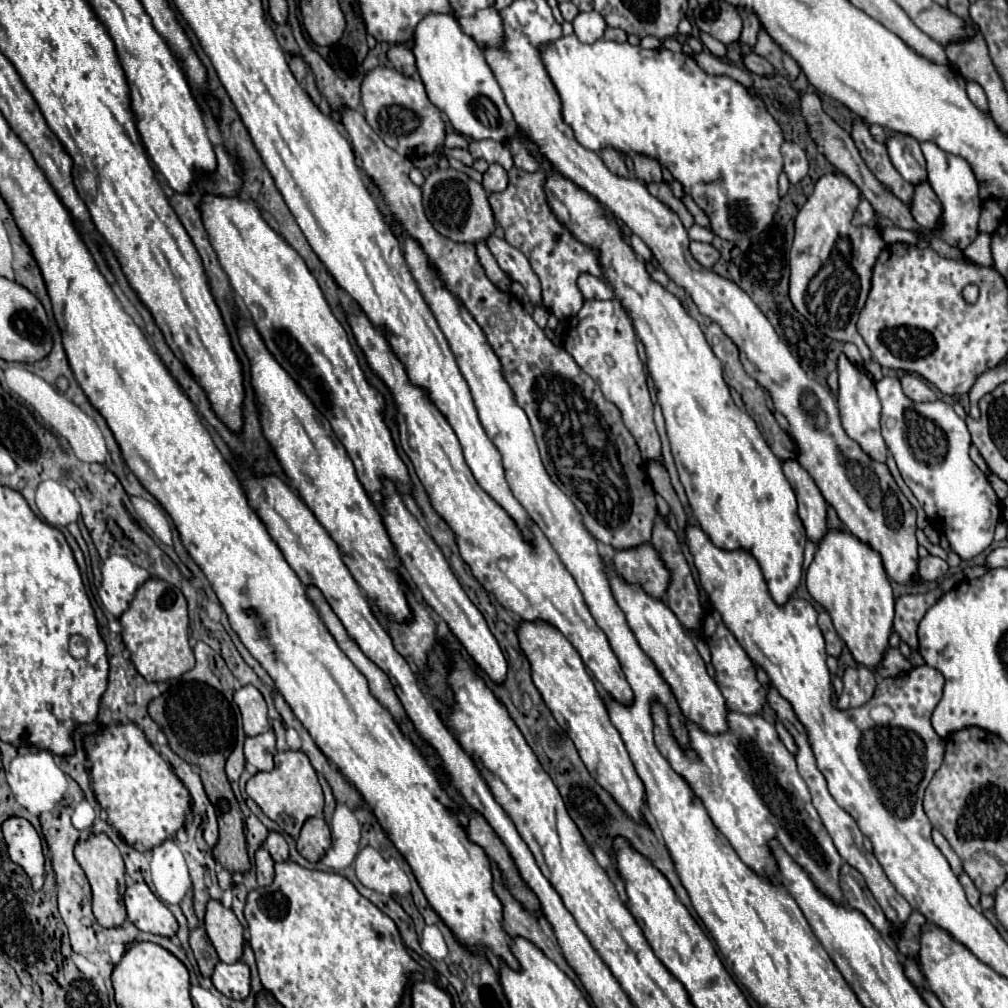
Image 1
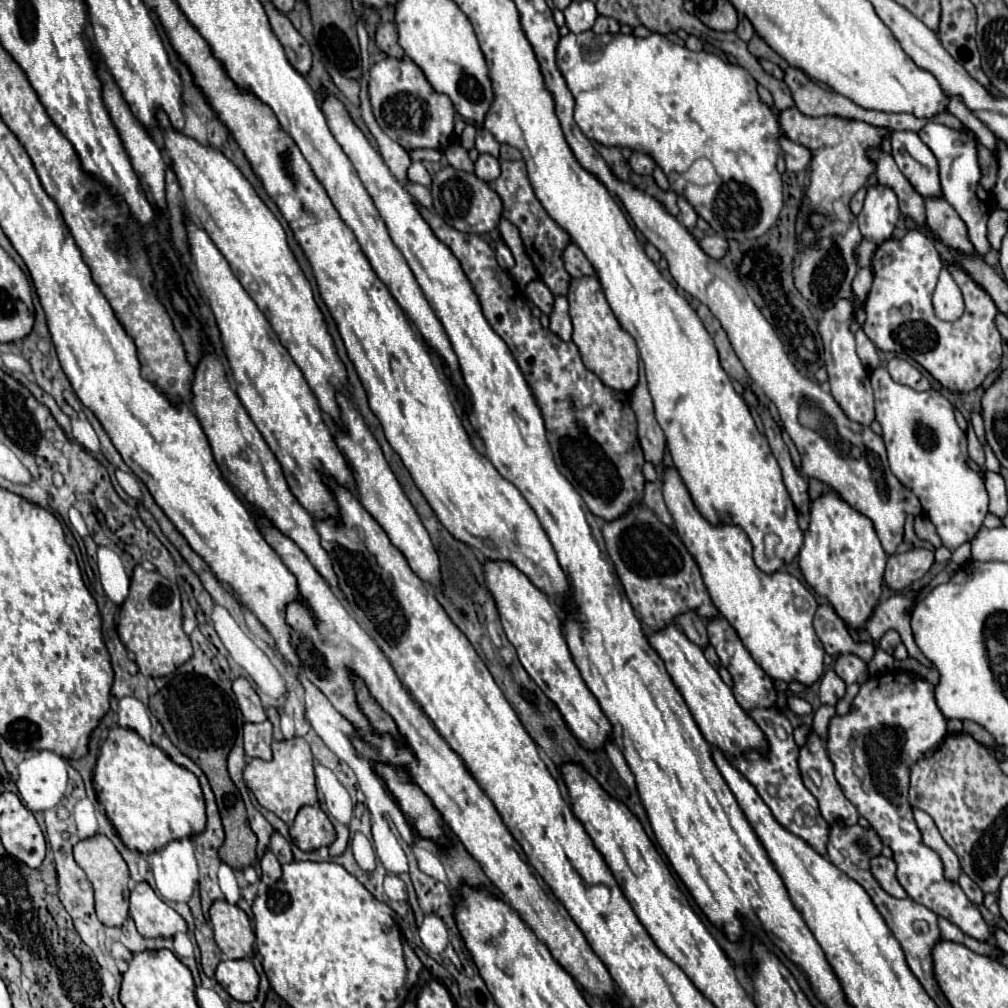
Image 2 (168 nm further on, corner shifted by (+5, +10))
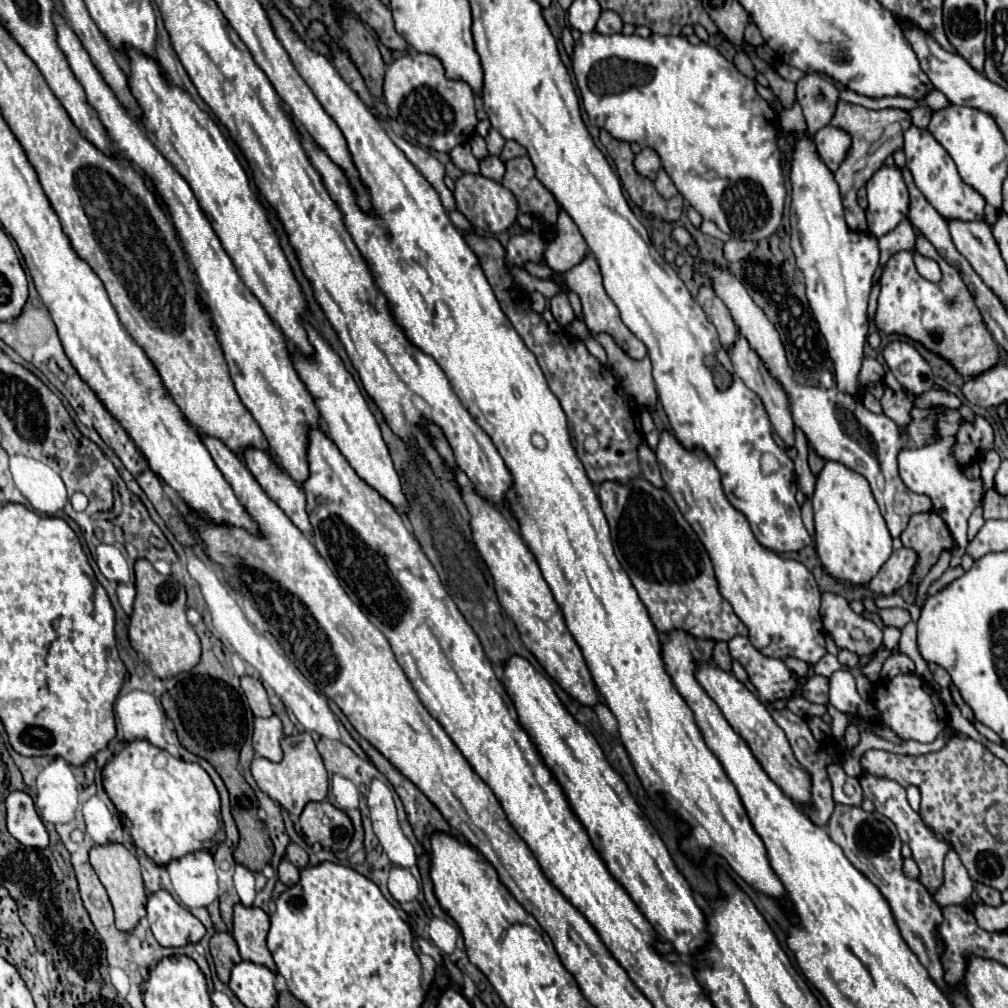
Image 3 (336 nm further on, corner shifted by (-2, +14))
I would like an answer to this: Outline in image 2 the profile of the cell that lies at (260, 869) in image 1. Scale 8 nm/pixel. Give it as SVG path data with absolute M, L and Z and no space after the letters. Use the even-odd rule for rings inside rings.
M265 851L265 855L261 857L261 881L265 885L273 885L279 877L281 877L279 861L275 859L275 855L271 851Z

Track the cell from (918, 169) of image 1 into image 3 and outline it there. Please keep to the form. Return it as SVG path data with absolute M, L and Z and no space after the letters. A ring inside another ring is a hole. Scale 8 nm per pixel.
M910 127L904 133L904 153L906 153L906 167L910 169L916 187L928 199L928 203L946 219L946 221L982 221L984 219L984 197L972 189L972 185L964 183L958 175L958 169L948 155L948 151L930 135L928 129Z

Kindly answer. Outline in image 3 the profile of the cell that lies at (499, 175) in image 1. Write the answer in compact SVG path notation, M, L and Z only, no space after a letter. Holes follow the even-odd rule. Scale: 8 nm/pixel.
M488 155L486 159L480 161L480 173L492 181L502 181L504 177L504 163L500 161L500 157L492 157Z

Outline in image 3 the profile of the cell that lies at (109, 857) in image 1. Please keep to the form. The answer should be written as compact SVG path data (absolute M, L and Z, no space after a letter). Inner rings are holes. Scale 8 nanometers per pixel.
M108 843L108 845L96 845L90 849L90 865L96 871L98 879L102 881L102 885L108 891L108 897L114 905L114 913L116 913L116 927L120 931L134 931L134 927L140 923L140 919L146 915L146 889L144 889L144 881L142 875L138 873L138 861L136 857L118 843Z

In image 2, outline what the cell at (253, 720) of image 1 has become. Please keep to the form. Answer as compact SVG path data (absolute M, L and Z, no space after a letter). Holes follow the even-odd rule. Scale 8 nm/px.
M239 677L233 681L233 693L237 695L237 703L239 703L239 709L241 709L245 721L261 723L267 719L257 691L251 687L251 683L245 677Z

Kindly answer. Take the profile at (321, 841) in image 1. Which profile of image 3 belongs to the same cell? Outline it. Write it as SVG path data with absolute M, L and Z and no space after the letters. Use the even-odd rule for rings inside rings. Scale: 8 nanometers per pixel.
M328 799L320 803L308 803L298 819L298 825L308 845L320 843L324 849L334 853L346 851L354 835L350 817L342 809L334 807Z

